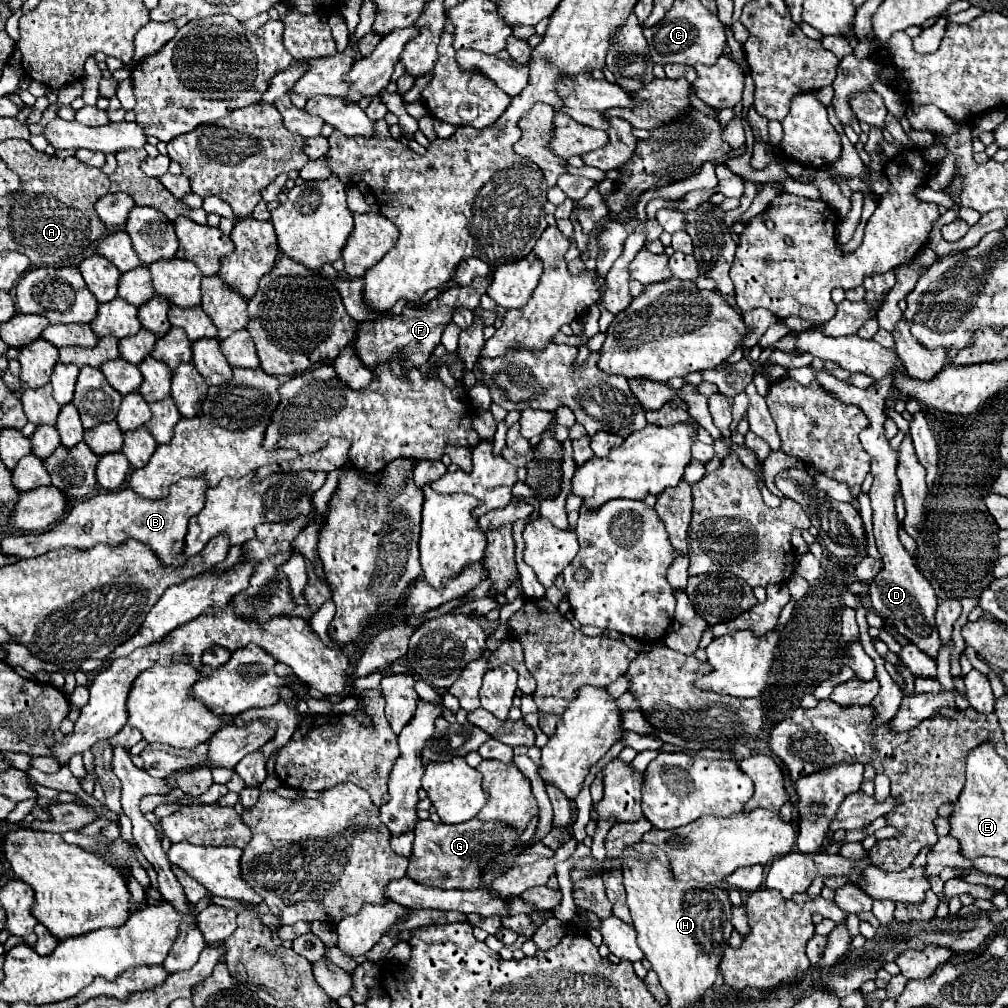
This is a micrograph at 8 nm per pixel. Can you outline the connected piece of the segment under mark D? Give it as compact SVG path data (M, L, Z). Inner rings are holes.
M821 370L817 372L817 380L823 388L835 392L839 396L841 402L845 404L855 404L859 406L867 418L871 420L869 428L861 432L861 444L867 450L867 454L871 456L871 474L873 474L873 486L869 490L871 496L871 506L873 506L873 534L875 534L875 542L877 542L877 550L881 554L883 560L883 570L873 578L871 582L871 606L875 608L877 614L883 614L887 620L891 620L891 624L911 640L911 644L915 644L921 652L925 652L931 658L939 656L939 650L943 646L939 632L937 632L937 624L935 624L935 610L937 610L937 596L933 586L929 584L929 580L919 574L915 560L907 554L907 550L903 548L903 544L897 538L897 518L895 518L895 494L899 490L899 480L897 480L897 450L893 450L889 446L889 440L883 434L883 424L885 424L885 398L889 394L889 390L893 386L891 374L885 376L885 380L876 380L873 388L869 390L861 390L855 388L851 384L847 384L847 380L837 380L831 372Z

